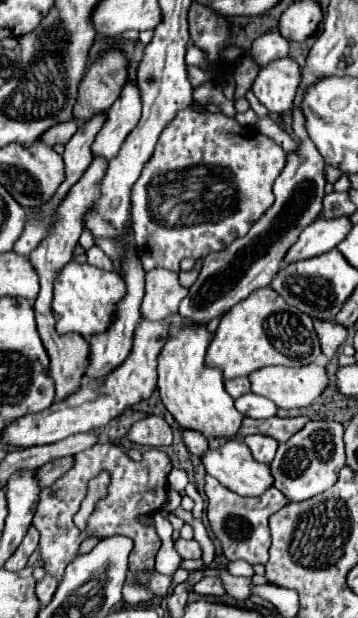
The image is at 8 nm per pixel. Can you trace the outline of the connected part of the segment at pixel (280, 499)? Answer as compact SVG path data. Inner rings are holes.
M206 475L206 495L208 495L208 521L210 521L214 535L222 543L224 555L230 561L244 559L252 565L258 565L258 563L266 565L268 549L270 549L268 517L288 503L286 495L282 495L282 491L278 491L276 487L270 487L270 491L266 491L260 497L240 497L228 491L226 487L222 487L210 475Z

